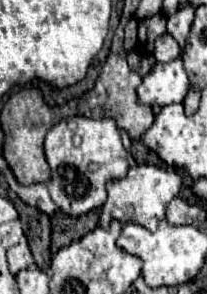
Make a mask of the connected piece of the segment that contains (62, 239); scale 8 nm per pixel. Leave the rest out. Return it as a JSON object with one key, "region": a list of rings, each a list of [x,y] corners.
{"region":[[[57,211],[51,217],[51,253],[57,253],[59,249],[67,247],[69,243],[81,239],[83,235],[87,235],[89,231],[95,229],[97,225],[97,213],[89,211],[81,217],[67,217],[61,211]]]}

